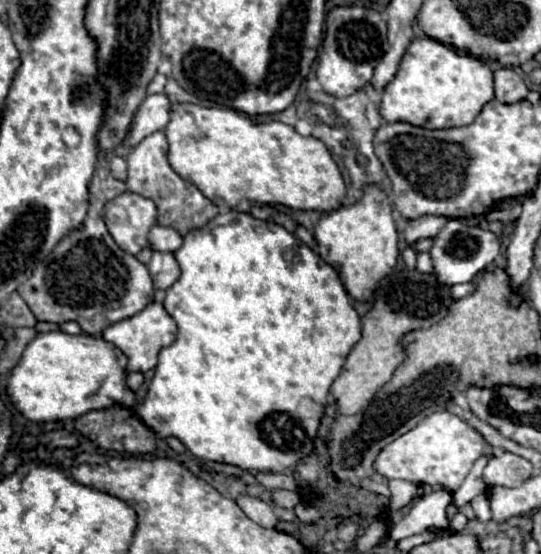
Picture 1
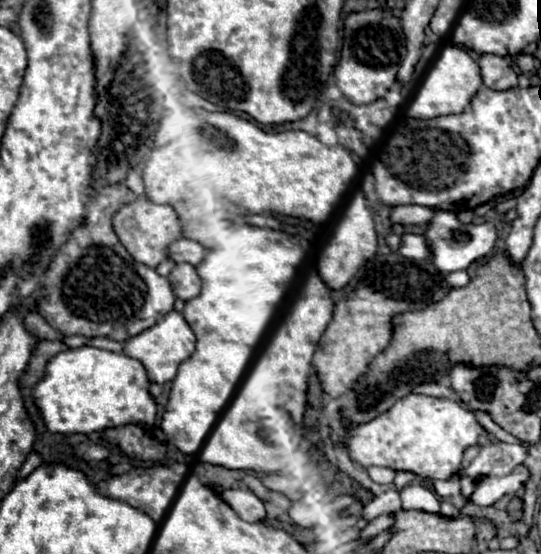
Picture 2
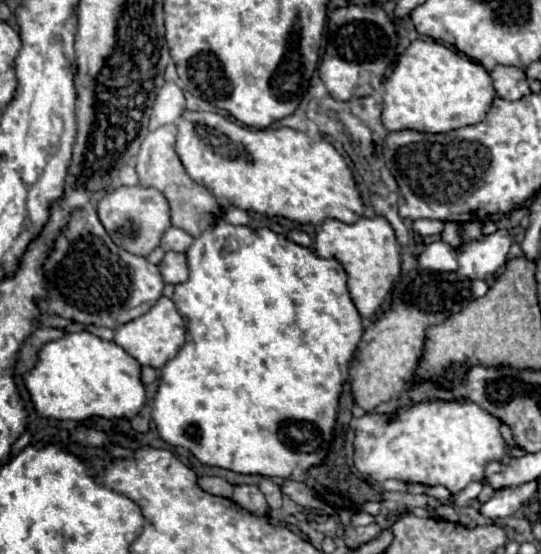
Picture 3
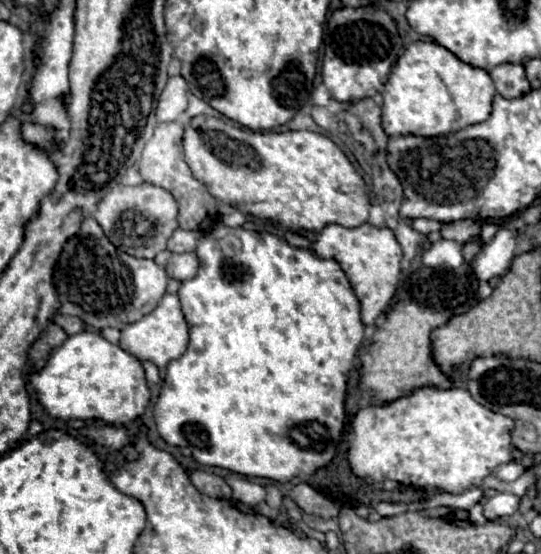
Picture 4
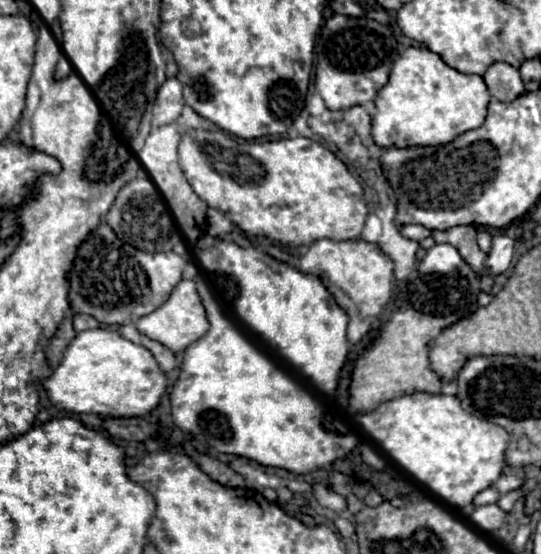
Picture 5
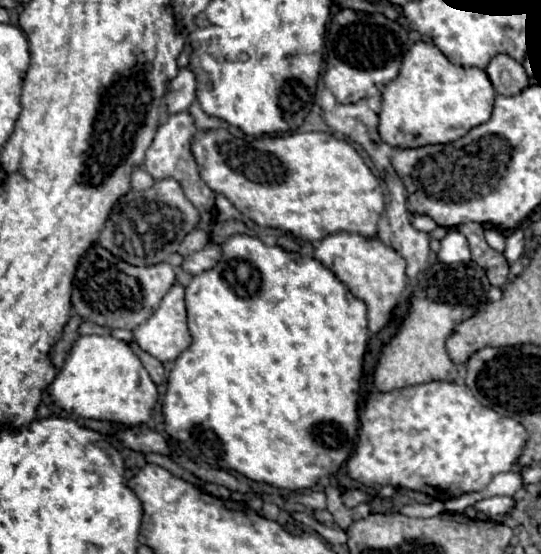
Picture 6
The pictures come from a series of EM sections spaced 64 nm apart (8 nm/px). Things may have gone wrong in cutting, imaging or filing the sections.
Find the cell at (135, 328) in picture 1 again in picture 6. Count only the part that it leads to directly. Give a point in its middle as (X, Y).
(165, 334)

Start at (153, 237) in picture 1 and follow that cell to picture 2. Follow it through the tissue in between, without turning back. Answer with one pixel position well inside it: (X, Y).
(182, 252)

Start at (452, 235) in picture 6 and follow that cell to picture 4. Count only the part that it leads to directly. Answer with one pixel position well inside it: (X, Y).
(447, 254)

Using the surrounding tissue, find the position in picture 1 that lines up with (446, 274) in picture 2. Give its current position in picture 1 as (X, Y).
(459, 285)

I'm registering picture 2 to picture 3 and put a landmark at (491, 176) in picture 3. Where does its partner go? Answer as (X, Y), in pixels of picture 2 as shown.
(482, 167)

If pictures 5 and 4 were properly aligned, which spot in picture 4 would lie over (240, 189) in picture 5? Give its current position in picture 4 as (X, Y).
(249, 181)

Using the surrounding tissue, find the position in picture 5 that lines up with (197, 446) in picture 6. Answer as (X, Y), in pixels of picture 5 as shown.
(211, 434)

